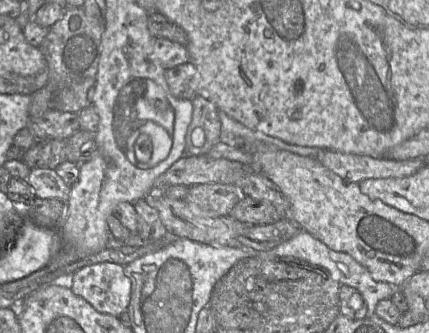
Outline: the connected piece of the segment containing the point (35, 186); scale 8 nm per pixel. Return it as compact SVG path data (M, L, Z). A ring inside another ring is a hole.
M31 169L26 180L36 197L57 198L63 202L68 202L71 186L64 182L55 169Z

